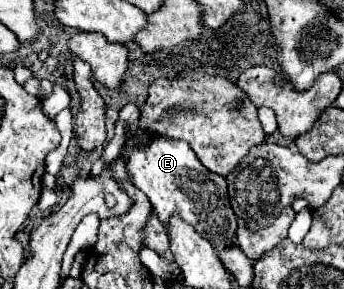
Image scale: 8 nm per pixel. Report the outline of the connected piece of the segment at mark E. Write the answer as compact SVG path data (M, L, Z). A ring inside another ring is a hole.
M155 137L145 147L133 147L127 141L121 155L127 157L127 171L133 177L133 185L149 197L153 211L163 225L169 225L171 217L179 215L185 223L193 225L201 237L211 241L215 251L223 251L233 245L237 215L227 195L227 181L225 177L207 171L185 141Z

